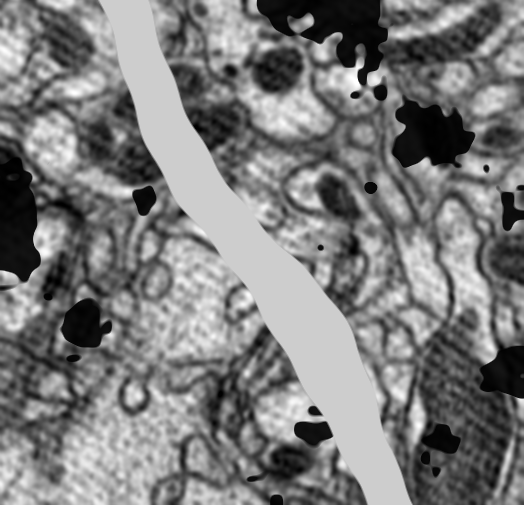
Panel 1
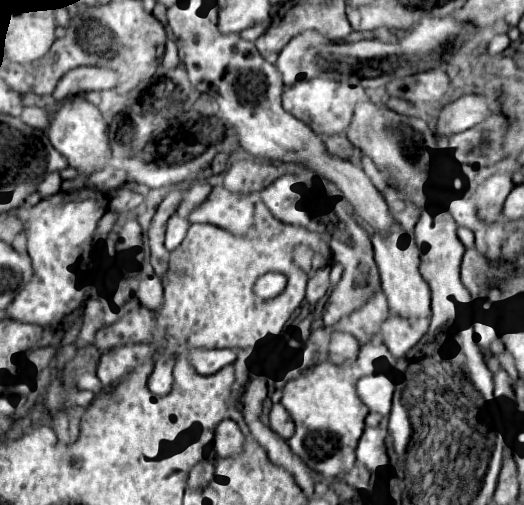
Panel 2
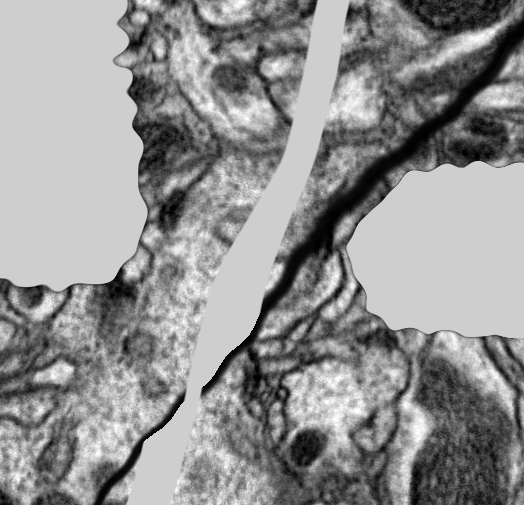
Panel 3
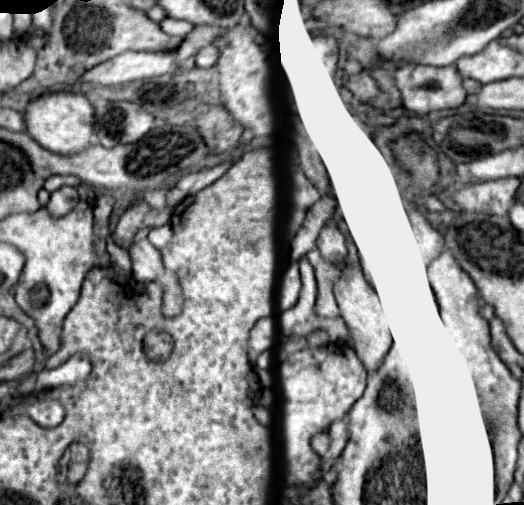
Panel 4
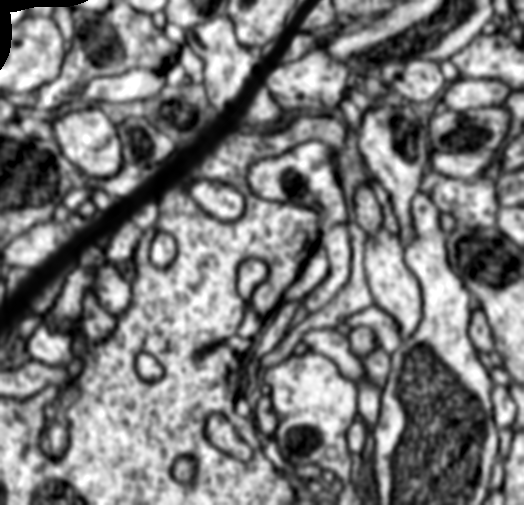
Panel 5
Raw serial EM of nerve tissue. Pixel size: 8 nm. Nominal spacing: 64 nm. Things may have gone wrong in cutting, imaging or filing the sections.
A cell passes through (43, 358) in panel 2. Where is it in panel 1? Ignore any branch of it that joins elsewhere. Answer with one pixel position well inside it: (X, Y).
(3, 377)

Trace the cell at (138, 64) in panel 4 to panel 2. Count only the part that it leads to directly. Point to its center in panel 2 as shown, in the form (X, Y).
(81, 80)

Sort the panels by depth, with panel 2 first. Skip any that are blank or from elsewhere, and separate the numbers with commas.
2, 1, 5, 3, 4

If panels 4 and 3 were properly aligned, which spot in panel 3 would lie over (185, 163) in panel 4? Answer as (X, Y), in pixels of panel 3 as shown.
(168, 157)

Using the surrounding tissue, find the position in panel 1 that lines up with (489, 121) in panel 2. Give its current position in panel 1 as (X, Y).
(510, 110)

